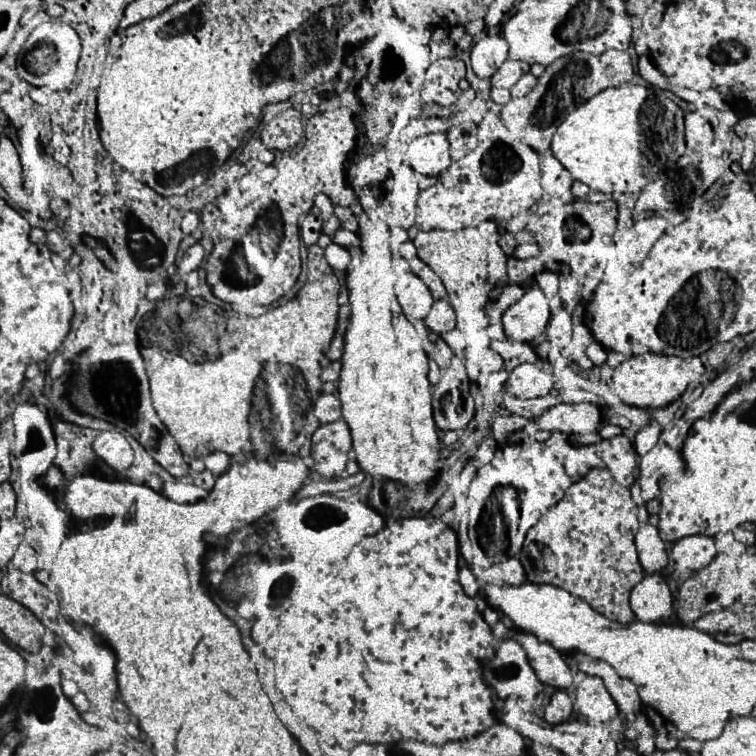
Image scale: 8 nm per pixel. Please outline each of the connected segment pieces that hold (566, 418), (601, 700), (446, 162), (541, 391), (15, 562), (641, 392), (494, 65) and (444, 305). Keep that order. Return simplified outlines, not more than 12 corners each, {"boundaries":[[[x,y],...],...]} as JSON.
{"boundaries":[[[559,403],[531,419],[525,431],[593,433],[599,409]],[[575,675],[573,705],[605,723],[619,709],[599,677]],[[445,133],[423,135],[403,165],[427,177],[451,165]],[[537,363],[511,369],[505,391],[515,397],[545,397],[553,375]],[[27,541],[9,559],[9,569],[35,573],[37,557]],[[643,353],[613,369],[633,407],[663,407],[689,387],[677,355]],[[485,35],[471,47],[471,65],[483,79],[509,57],[503,35]],[[437,299],[425,323],[443,333],[455,327],[455,311],[447,299]]]}

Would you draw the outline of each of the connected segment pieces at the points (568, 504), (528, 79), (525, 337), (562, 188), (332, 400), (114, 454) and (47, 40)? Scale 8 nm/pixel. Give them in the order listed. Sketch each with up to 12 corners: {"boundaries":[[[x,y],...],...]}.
{"boundaries":[[[593,467],[529,531],[525,581],[621,623],[645,577],[629,495]],[[531,73],[521,75],[511,87],[511,97],[531,91],[535,79]],[[527,287],[501,317],[515,341],[543,335],[551,319],[549,297]],[[553,155],[543,161],[543,187],[561,197],[573,187],[571,173]],[[321,393],[313,415],[321,423],[339,417],[339,399]],[[99,431],[91,451],[125,471],[133,451],[121,431]],[[61,21],[31,31],[15,69],[31,87],[67,91],[81,41]]]}

